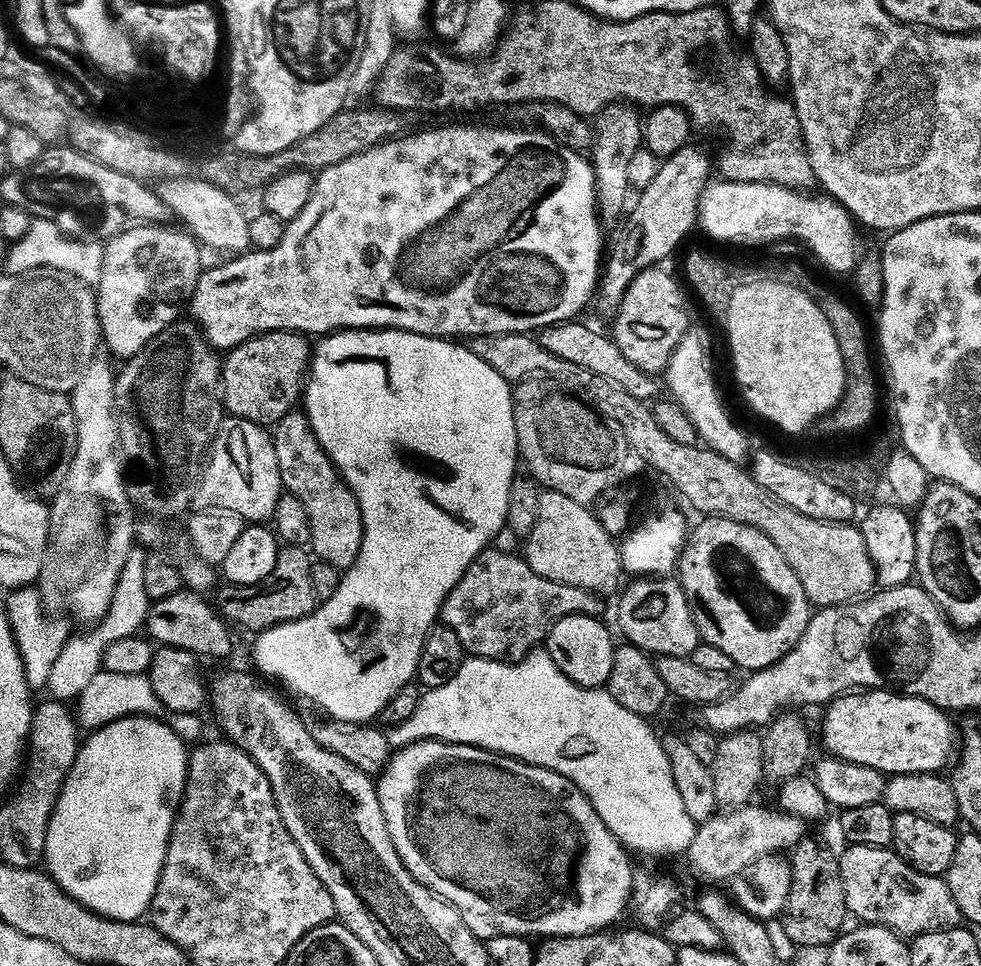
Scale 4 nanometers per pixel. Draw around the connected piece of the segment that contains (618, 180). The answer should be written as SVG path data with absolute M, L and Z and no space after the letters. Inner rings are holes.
M613 106L600 113L598 117L598 135L590 152L590 161L596 171L597 202L599 215L605 221L616 220L625 215L629 207L628 192L630 193L630 162L634 154L644 143L642 116L635 107Z

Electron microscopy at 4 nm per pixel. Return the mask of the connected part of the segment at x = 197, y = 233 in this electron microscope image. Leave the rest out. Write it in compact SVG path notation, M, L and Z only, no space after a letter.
M203 178L170 180L161 183L158 191L162 202L166 202L166 206L172 211L173 217L177 221L180 219L179 223L190 230L191 235L195 236L205 249L228 252L224 254L243 254L252 248L249 213L244 213L243 206L236 201L239 199L233 193L222 190Z

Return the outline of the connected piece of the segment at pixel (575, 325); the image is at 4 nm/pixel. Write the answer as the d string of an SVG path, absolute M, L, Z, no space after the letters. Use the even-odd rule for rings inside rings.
M565 322L560 325L545 327L538 336L538 341L544 349L548 349L561 360L584 367L607 380L611 380L619 388L632 394L634 398L652 402L658 397L658 384L655 377L634 367L622 350L620 350L609 335L604 335L580 324L581 322Z

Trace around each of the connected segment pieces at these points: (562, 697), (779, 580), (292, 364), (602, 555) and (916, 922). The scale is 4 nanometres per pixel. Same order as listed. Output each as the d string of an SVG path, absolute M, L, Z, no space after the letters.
M537 650L532 655L527 656L525 660L519 662L482 660L479 658L465 659L454 674L454 678L450 678L450 682L446 682L446 686L433 688L423 694L425 696L420 700L420 709L400 728L399 743L401 745L408 745L415 740L442 740L450 744L467 744L472 748L482 748L485 752L494 752L501 756L523 761L525 764L549 768L556 774L564 775L565 778L572 780L588 796L589 802L593 804L609 830L614 833L626 849L633 853L645 852L648 856L676 856L679 852L680 855L687 853L694 842L698 825L691 820L690 815L686 812L682 795L679 793L678 786L675 785L670 759L664 759L668 749L664 748L661 737L656 736L651 726L648 725L651 723L645 717L626 710L625 706L620 705L609 691L599 688L583 688L575 684L570 678L566 678L566 674L562 674L558 670L558 666L550 658L547 650Z
M704 518L701 521L696 529L691 529L678 563L678 583L688 595L700 639L705 645L715 647L724 658L732 659L740 668L769 668L804 637L814 615L814 605L806 598L798 574L794 574L782 550L774 546L765 532L727 518Z
M265 332L227 353L222 364L222 403L230 417L259 426L275 426L301 403L312 363L313 345L299 332Z
M544 490L540 493L541 508L538 522L526 539L522 555L528 565L542 578L575 588L585 588L593 594L612 592L626 576L621 545L612 541L613 533L600 525L593 509L586 504L566 498L566 494Z
M917 868L908 872L908 888L904 888L904 896L900 896L896 904L876 900L876 896L872 896L872 892L864 892L864 888L848 888L846 902L849 913L857 916L858 921L890 928L904 938L915 938L923 932L942 932L946 928L957 927L962 920L960 908L954 902L947 883L939 876L924 876Z

